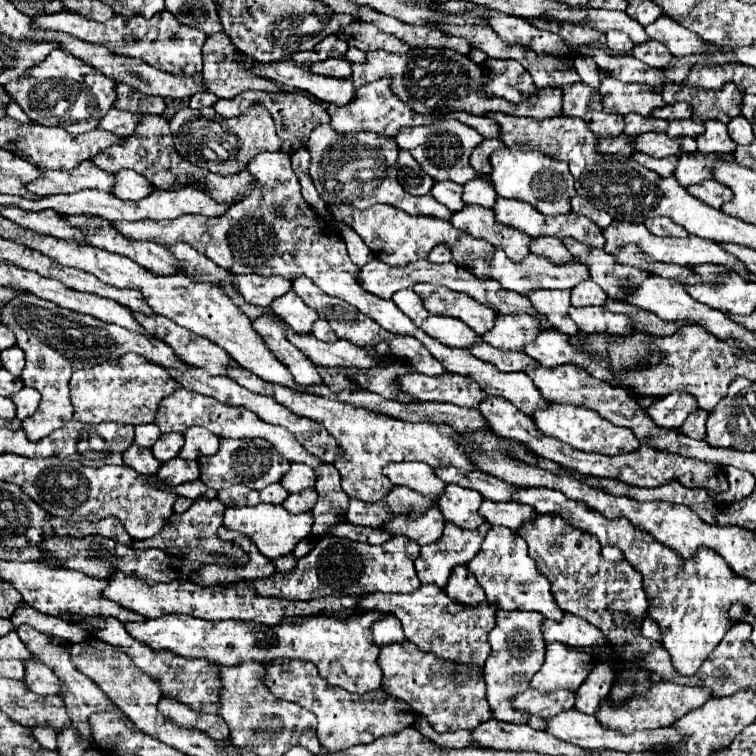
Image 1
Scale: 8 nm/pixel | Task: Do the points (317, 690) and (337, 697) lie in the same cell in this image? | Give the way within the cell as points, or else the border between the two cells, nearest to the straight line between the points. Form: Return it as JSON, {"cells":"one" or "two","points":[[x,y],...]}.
{"cells":"one","points":[[326,697]]}

